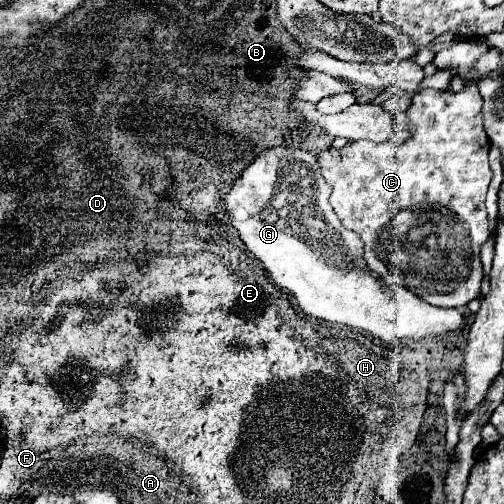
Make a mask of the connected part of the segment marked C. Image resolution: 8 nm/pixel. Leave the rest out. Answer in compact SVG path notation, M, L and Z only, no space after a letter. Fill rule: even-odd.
M476 85L460 93L422 89L412 97L412 105L406 111L410 125L410 139L406 143L398 145L392 139L384 143L352 141L342 149L330 147L318 155L322 175L332 187L330 203L342 225L360 235L368 269L380 275L384 283L404 285L436 307L466 307L480 295L484 275L480 247L490 237L484 201L492 179L488 163L490 141L482 125L482 103ZM412 227L426 227L426 237L408 251L404 245L408 243L408 231Z

